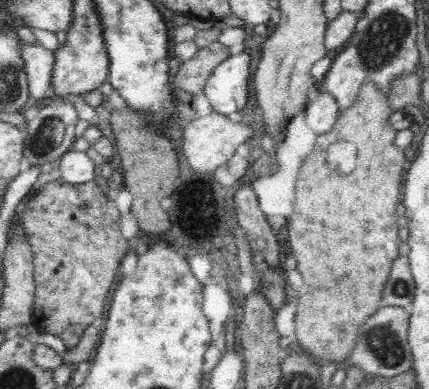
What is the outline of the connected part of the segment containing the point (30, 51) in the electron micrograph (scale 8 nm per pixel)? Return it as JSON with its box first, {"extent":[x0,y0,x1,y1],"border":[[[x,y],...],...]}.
{"extent":[21,40,55,101],"border":[[[21,40],[21,56],[25,60],[25,73],[28,79],[28,91],[32,101],[54,98],[51,75],[55,65],[54,52],[39,43],[27,43]]]}

